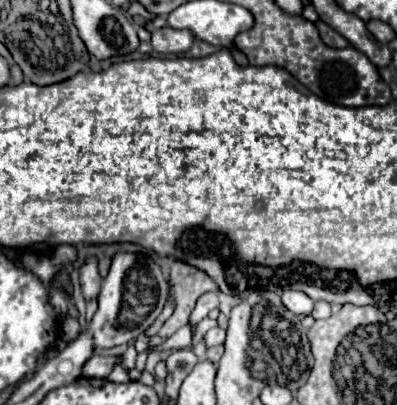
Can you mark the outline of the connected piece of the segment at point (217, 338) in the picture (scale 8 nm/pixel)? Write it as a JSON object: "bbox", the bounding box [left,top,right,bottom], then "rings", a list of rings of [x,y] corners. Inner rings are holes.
{"bbox":[205,326,225,348],"rings":[[[219,326],[211,328],[211,330],[205,334],[205,344],[207,344],[207,348],[219,346],[219,344],[223,344],[223,340],[225,340],[225,330],[221,330]]]}

